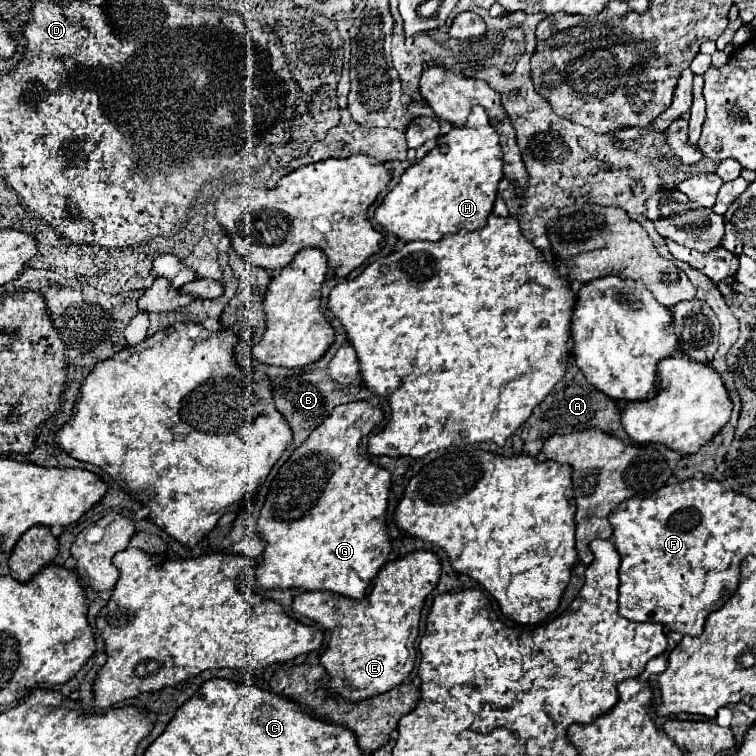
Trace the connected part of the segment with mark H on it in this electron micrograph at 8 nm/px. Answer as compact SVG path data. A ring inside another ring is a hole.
M474 106L472 124L452 128L438 138L438 144L400 178L398 186L386 194L374 218L400 240L438 242L446 234L478 230L494 208L498 182L502 180L502 148L498 134L482 106Z

